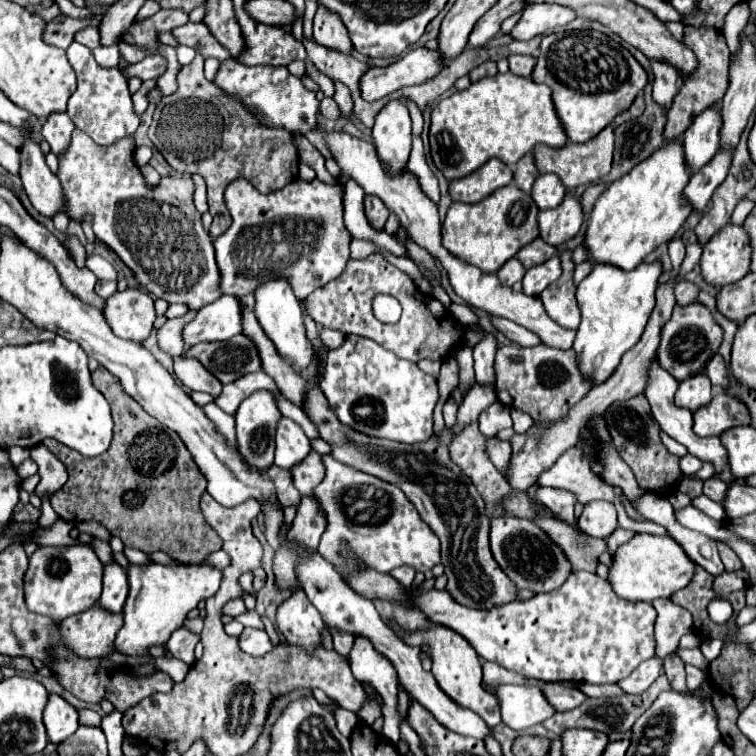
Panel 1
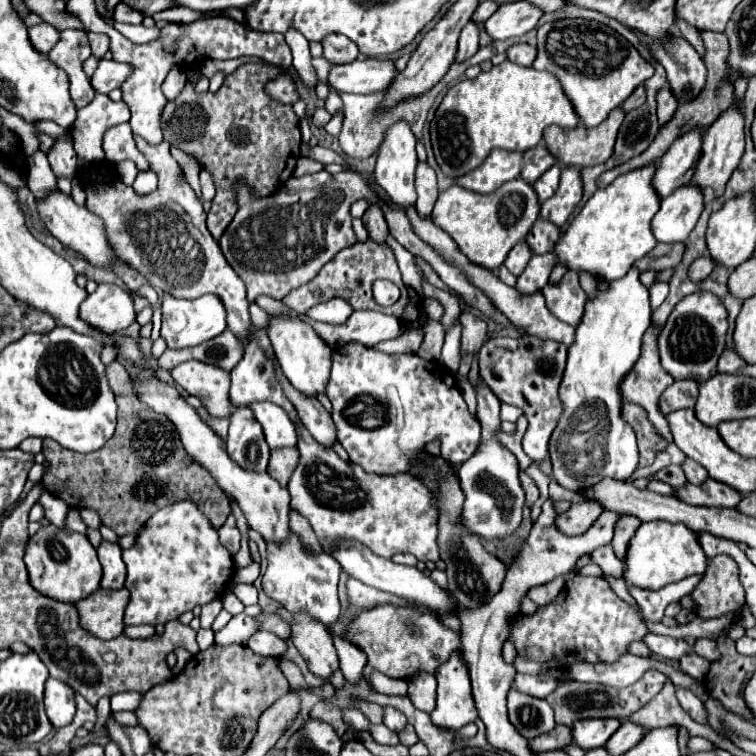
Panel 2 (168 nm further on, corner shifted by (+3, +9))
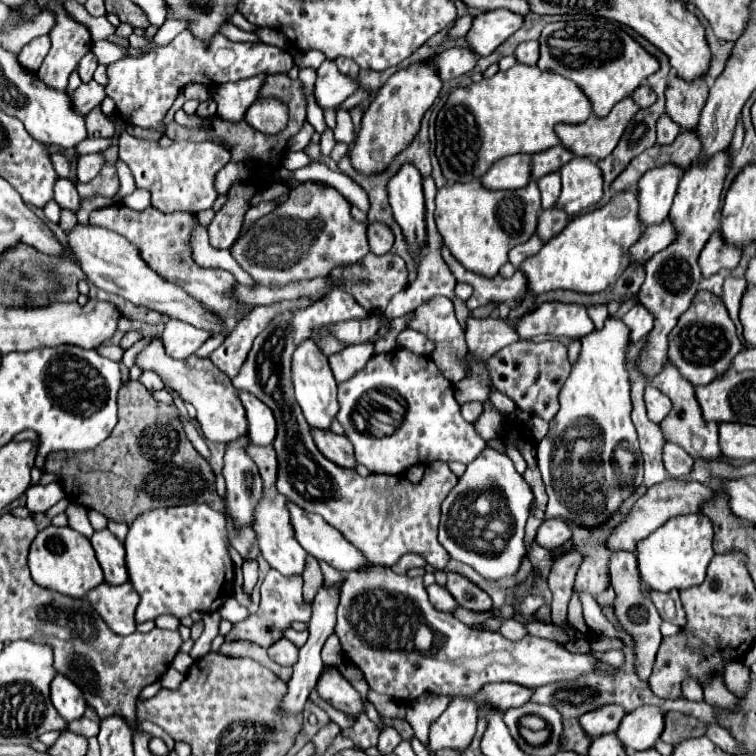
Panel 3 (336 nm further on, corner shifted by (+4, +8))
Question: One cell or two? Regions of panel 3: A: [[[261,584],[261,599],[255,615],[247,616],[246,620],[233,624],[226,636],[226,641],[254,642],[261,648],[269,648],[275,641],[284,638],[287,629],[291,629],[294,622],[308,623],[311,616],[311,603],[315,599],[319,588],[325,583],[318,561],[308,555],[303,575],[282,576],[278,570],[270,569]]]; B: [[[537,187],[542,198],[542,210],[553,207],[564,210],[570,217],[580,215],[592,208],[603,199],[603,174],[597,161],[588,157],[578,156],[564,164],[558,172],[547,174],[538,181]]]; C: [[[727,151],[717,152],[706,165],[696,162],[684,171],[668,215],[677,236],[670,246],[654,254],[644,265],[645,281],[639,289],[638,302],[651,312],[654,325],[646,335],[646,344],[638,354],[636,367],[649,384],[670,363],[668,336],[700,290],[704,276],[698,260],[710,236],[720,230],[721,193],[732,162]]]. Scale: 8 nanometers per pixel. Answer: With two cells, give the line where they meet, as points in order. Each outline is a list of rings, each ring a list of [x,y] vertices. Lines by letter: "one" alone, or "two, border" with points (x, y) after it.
A: two, border (302, 575), (302, 598), (310, 603)
B: two, border (558, 172), (561, 186), (556, 204), (553, 206)
C: one

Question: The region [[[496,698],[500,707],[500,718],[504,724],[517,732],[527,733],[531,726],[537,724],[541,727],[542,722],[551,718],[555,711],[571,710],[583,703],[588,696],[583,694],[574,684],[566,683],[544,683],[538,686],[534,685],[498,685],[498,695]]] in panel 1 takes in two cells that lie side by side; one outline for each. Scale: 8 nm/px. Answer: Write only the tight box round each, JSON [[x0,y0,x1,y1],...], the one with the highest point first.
[[540,683,588,711],[496,685,555,733]]

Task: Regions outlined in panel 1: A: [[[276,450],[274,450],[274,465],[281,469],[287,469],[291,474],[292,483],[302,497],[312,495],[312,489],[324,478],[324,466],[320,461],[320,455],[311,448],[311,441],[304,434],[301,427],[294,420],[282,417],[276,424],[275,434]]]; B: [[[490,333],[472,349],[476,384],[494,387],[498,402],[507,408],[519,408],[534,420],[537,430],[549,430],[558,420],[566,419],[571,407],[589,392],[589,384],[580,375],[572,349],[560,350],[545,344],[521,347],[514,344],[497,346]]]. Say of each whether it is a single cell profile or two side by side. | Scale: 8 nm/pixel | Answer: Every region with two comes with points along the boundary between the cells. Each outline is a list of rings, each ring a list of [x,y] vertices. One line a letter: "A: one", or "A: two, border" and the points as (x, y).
A: two, border (312, 451), (300, 460), (288, 471)
B: two, border (498, 347), (495, 350), (493, 360), (494, 386)

